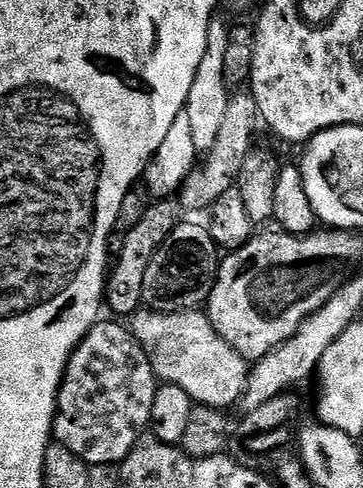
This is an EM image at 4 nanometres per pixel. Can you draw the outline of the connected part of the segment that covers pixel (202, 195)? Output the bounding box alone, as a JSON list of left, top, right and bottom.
[178,91,260,211]

